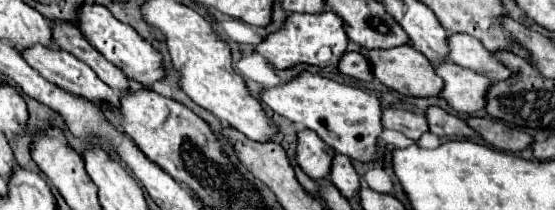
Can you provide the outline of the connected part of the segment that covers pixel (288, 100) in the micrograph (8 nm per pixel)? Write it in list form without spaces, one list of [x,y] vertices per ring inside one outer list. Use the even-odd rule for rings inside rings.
[[[304,70],[280,86],[264,88],[260,92],[260,100],[272,112],[288,118],[290,122],[296,122],[314,130],[336,152],[356,158],[360,162],[370,162],[374,158],[376,138],[382,130],[382,124],[380,124],[382,108],[374,94],[368,94],[354,86],[338,84],[334,80],[322,78],[320,74],[312,74]]]

